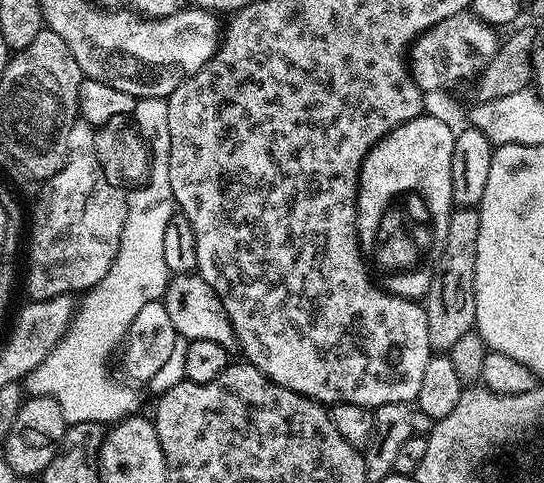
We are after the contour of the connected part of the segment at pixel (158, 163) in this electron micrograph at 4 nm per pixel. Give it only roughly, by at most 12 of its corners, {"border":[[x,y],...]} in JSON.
{"border":[[167,100],[131,120],[149,176],[128,190],[119,251],[23,382],[69,425],[134,416],[109,374],[143,303],[164,298],[175,212]]}

